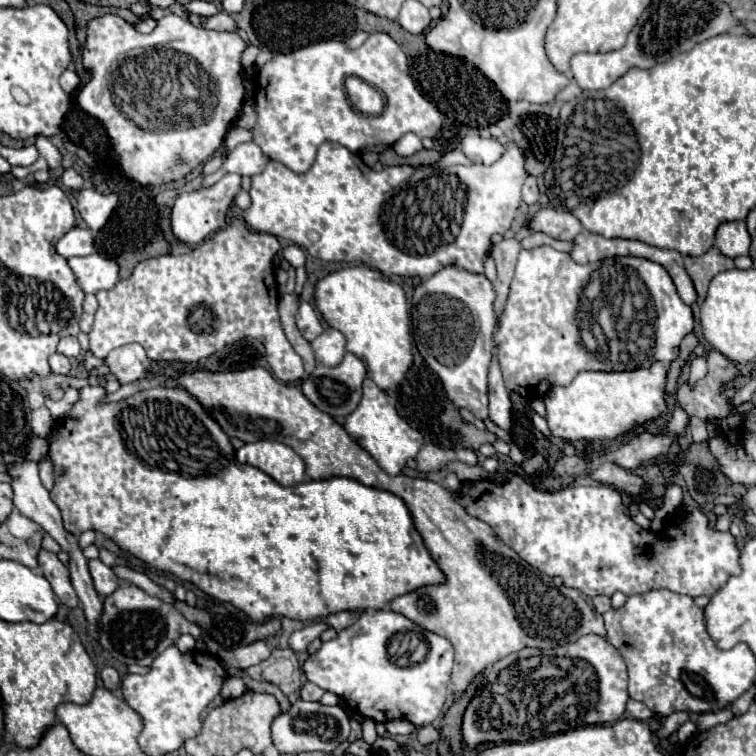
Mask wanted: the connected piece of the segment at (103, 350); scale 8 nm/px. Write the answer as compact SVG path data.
M232 216L230 222L220 228L212 238L206 238L202 246L194 248L188 254L164 254L158 258L142 260L128 280L120 280L116 288L98 292L96 298L100 308L90 330L90 350L104 358L112 348L138 342L150 360L154 362L186 362L196 364L200 358L212 356L214 350L222 350L228 344L234 344L242 338L256 338L265 348L265 357L274 372L274 376L286 384L302 378L304 368L302 360L284 336L280 326L280 316L276 310L278 304L278 284L274 272L264 278L266 270L274 270L274 256L278 254L278 238L266 232L250 230L240 218Z

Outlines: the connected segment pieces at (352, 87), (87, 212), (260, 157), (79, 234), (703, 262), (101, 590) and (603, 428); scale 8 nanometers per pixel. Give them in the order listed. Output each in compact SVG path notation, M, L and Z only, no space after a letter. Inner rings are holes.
M350 76L346 80L346 92L348 92L352 106L356 110L360 110L362 114L376 116L384 110L384 100L382 100L380 92L374 86L370 86L368 82L364 82L356 76Z
M82 188L78 192L78 210L84 222L98 232L110 218L112 210L118 204L118 196L114 192L110 194L100 194L96 188Z
M244 142L244 144L238 144L228 154L228 160L222 164L222 168L214 176L208 176L204 184L208 186L216 178L220 178L222 174L228 174L228 172L236 172L240 176L254 176L254 174L260 174L266 168L266 164L268 164L268 158L260 150L260 146L256 146L254 142Z
M74 226L70 232L66 232L58 242L56 242L56 252L60 252L64 258L72 256L88 256L96 252L94 244L94 234L90 228L78 228Z
M712 246L702 256L684 256L684 266L686 266L686 270L688 270L688 274L690 274L692 282L694 282L694 288L698 292L698 296L704 298L710 280L716 274L734 268L734 262L732 262L732 258L722 256L720 250Z
M88 560L88 568L94 580L94 588L96 592L104 598L108 596L108 592L114 592L120 586L120 580L116 578L116 574L102 562L102 560Z
M654 362L650 368L624 370L624 372L580 372L570 386L554 386L546 392L546 422L552 436L576 440L610 440L622 436L636 424L654 420L666 410L664 402L666 364Z

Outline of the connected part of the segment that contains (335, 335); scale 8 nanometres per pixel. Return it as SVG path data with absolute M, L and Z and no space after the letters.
M326 328L318 338L312 340L312 348L320 364L336 366L346 354L346 340L338 330Z

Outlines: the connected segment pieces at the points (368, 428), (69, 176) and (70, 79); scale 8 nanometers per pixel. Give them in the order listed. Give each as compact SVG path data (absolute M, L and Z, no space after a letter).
M372 378L364 380L364 388L362 388L362 400L358 404L358 408L346 418L344 422L346 432L350 434L350 438L362 446L376 462L382 470L386 470L390 476L396 476L402 472L404 464L408 458L414 458L416 452L420 450L420 446L424 444L424 438L418 430L414 430L406 420L400 418L400 414L396 412L396 400L394 396L390 396L388 392L382 392Z
M68 168L68 170L64 170L64 174L62 174L62 182L64 182L64 186L70 188L70 190L80 190L84 180L82 180L82 176L80 176L76 170Z
M68 68L68 70L60 76L60 86L62 86L68 94L74 94L74 92L76 92L76 88L80 86L80 78L78 78L78 74L74 72L74 68Z

